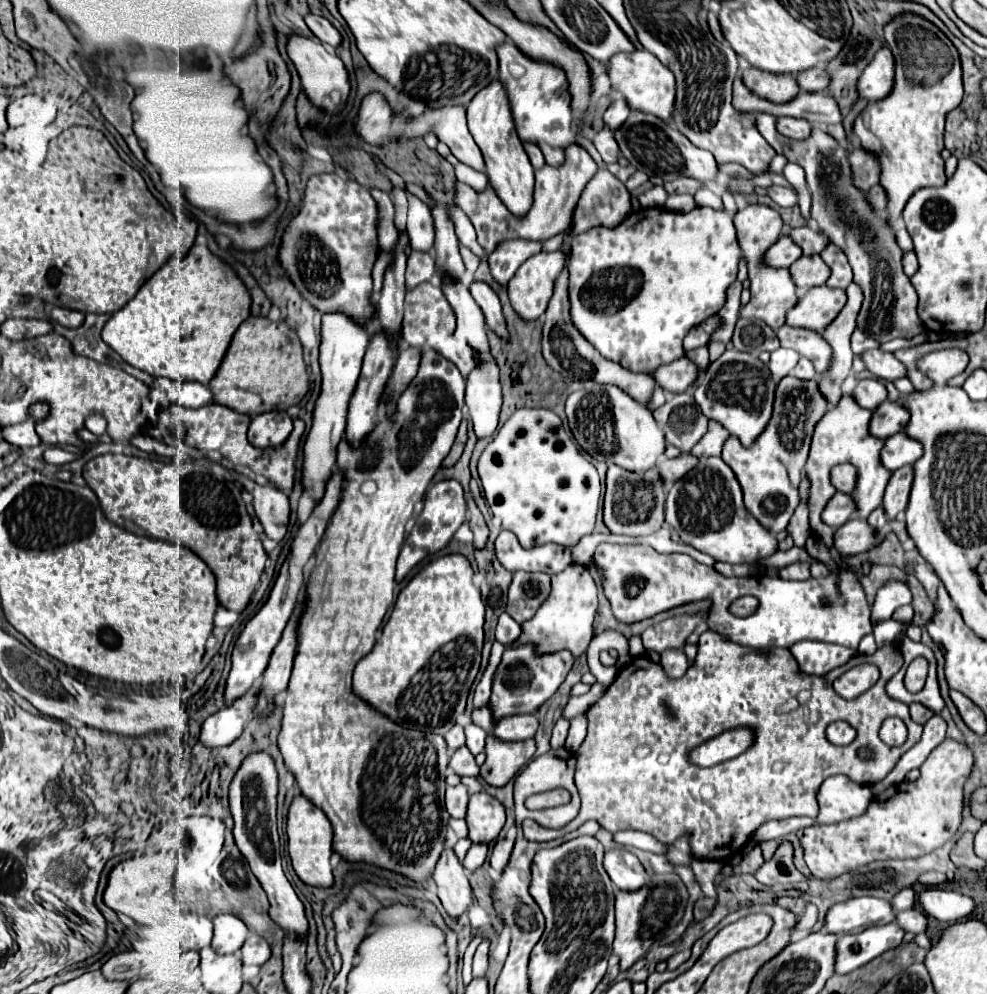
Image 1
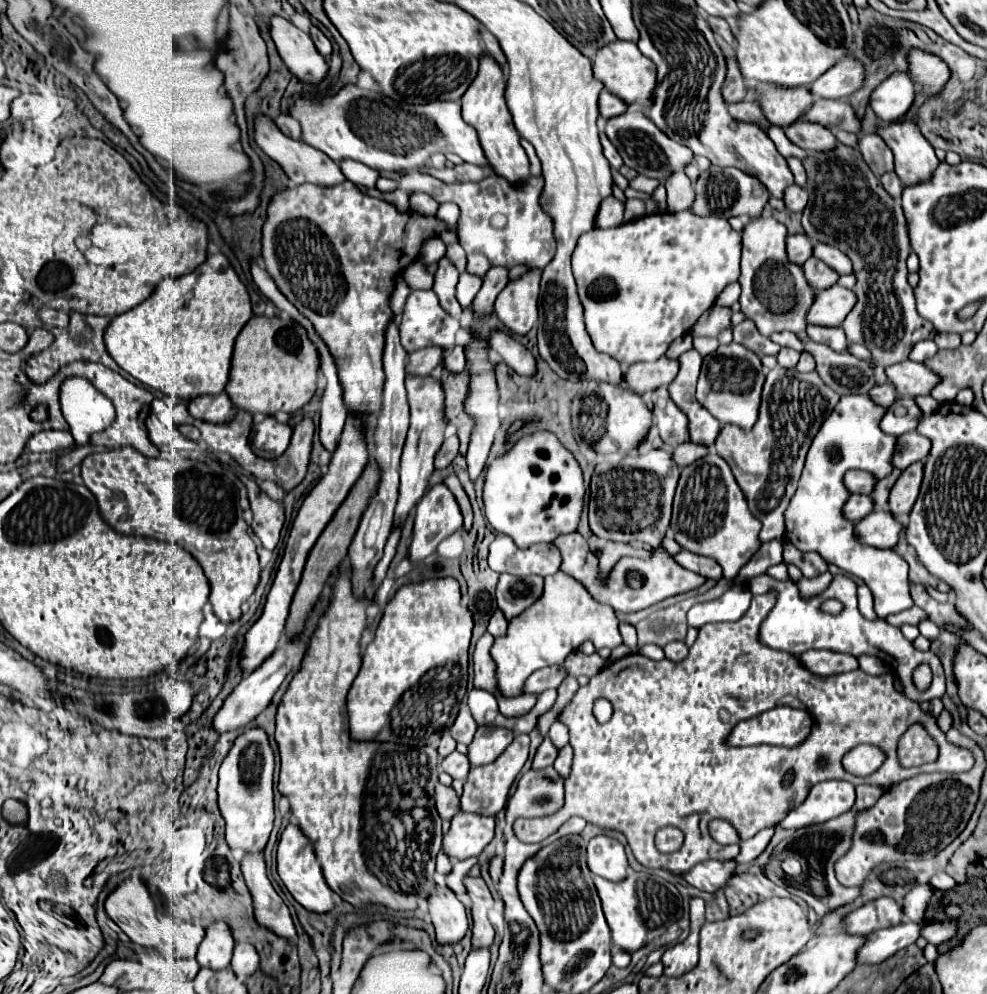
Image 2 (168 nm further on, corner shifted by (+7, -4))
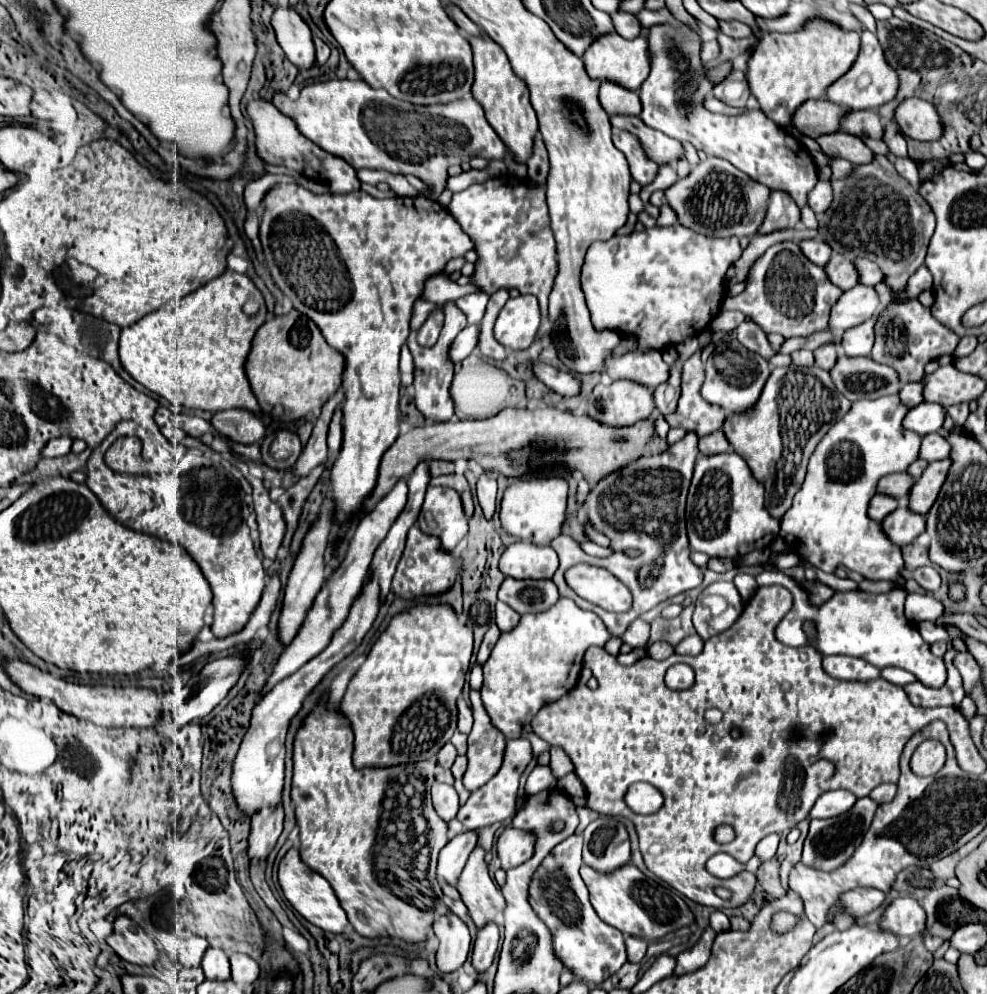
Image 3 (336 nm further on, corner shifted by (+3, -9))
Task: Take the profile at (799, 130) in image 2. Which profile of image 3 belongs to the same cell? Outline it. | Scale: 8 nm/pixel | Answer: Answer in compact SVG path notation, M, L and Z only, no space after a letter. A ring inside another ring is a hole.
M844 130L828 134L828 136L820 136L818 144L822 146L826 154L836 158L846 158L854 164L868 164L874 158L874 152L864 144L862 138Z

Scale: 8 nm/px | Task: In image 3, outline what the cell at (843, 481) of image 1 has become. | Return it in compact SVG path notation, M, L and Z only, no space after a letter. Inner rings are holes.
M906 472L900 474L888 474L878 482L878 492L894 496L900 500L900 504L908 504L908 494L912 488L912 478Z

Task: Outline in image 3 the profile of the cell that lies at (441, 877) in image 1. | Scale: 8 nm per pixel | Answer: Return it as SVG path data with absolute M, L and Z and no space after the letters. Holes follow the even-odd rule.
M452 912L434 922L434 934L440 942L436 952L436 966L442 974L450 974L462 968L470 952L468 926Z

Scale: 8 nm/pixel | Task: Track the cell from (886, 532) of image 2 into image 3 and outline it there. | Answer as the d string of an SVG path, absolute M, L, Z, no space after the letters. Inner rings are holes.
M902 506L902 508L896 508L892 514L888 514L882 526L894 544L906 546L926 530L926 518L922 514L912 512L908 506Z

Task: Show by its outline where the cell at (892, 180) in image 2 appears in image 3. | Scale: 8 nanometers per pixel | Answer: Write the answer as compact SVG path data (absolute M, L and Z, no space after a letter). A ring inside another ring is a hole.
M904 156L904 158L896 158L896 170L900 172L900 176L904 176L912 186L918 188L920 184L920 178L918 178L918 170L916 170L916 162L910 158L910 156Z

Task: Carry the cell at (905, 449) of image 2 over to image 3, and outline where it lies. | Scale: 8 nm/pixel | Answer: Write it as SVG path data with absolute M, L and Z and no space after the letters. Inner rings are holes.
M938 432L924 436L922 448L920 448L920 458L934 462L934 460L948 458L948 454L950 454L950 446L948 446L948 440L944 436L940 436Z

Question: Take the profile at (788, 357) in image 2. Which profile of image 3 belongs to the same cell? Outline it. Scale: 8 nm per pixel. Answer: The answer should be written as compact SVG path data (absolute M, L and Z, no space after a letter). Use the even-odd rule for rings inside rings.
M796 350L796 352L792 352L792 360L796 366L812 366L814 364L814 352Z

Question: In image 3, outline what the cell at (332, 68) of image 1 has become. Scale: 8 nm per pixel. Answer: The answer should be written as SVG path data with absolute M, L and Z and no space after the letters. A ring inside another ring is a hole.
M284 6L274 10L272 26L288 60L298 68L310 68L314 64L314 42L306 20L292 6Z

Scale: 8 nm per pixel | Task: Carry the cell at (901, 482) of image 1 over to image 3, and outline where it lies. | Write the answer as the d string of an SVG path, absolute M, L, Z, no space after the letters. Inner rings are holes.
M950 458L940 462L930 462L924 474L914 482L910 492L910 508L914 512L928 514L928 510L936 500L936 494L940 492L940 486L944 484L944 478L948 476L948 466L952 466Z

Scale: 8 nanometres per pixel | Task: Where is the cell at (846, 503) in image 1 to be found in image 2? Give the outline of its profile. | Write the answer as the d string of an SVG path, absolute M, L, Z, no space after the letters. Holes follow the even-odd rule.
M850 495L850 499L844 503L844 517L848 517L848 521L852 523L860 521L870 511L872 511L872 499L868 495Z

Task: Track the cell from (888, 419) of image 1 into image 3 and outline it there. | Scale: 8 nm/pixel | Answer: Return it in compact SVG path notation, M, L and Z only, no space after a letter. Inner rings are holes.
M922 402L916 408L912 408L906 418L904 418L904 428L924 436L924 434L932 434L938 432L944 426L946 420L946 408L940 404L932 404L932 402Z

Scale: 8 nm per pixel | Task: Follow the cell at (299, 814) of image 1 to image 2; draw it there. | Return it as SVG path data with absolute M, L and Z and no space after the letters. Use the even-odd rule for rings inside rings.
M290 823L282 831L282 837L280 837L280 843L278 843L278 875L284 881L286 889L292 893L292 897L300 905L304 905L308 911L326 913L326 911L330 911L334 907L332 889L328 887L328 883L326 883L326 879L322 875L322 867L320 867L320 863L316 859L316 853L314 853L314 843L294 823Z

